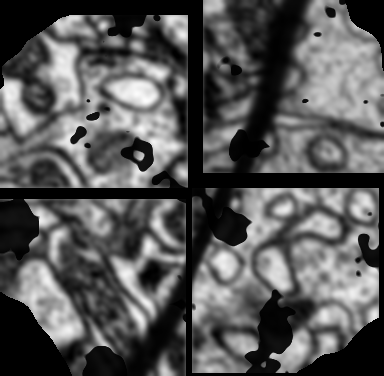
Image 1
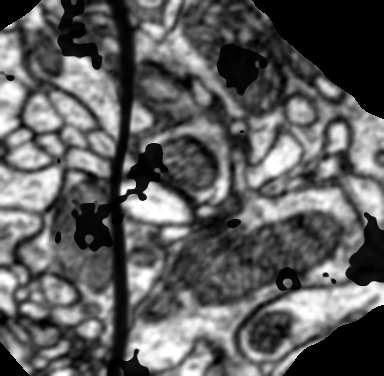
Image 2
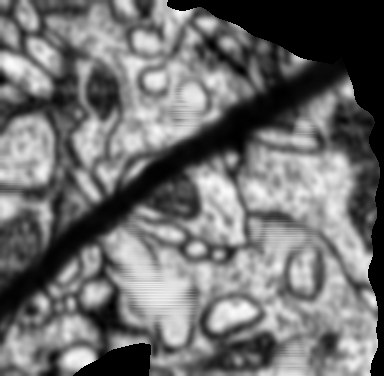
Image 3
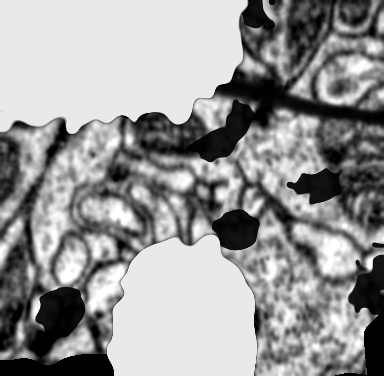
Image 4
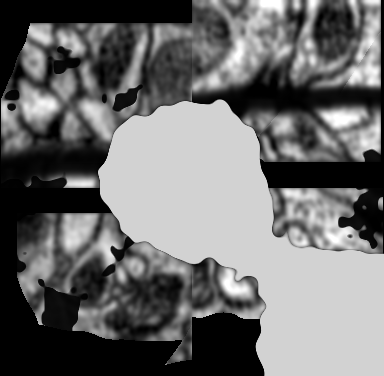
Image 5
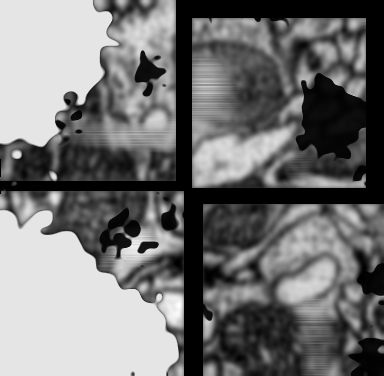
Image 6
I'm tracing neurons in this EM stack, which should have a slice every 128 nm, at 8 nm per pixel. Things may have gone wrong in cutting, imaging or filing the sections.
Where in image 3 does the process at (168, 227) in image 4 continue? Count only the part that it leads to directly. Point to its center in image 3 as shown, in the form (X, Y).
(137, 254)

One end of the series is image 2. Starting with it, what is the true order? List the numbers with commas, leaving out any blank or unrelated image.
2, 6, 5, 1, 3, 4

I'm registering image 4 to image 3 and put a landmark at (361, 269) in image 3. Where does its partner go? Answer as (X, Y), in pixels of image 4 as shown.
(355, 246)

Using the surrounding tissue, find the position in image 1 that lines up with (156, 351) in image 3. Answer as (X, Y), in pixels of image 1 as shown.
(250, 325)

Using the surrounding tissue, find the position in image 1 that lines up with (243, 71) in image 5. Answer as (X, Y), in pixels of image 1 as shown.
(175, 131)

